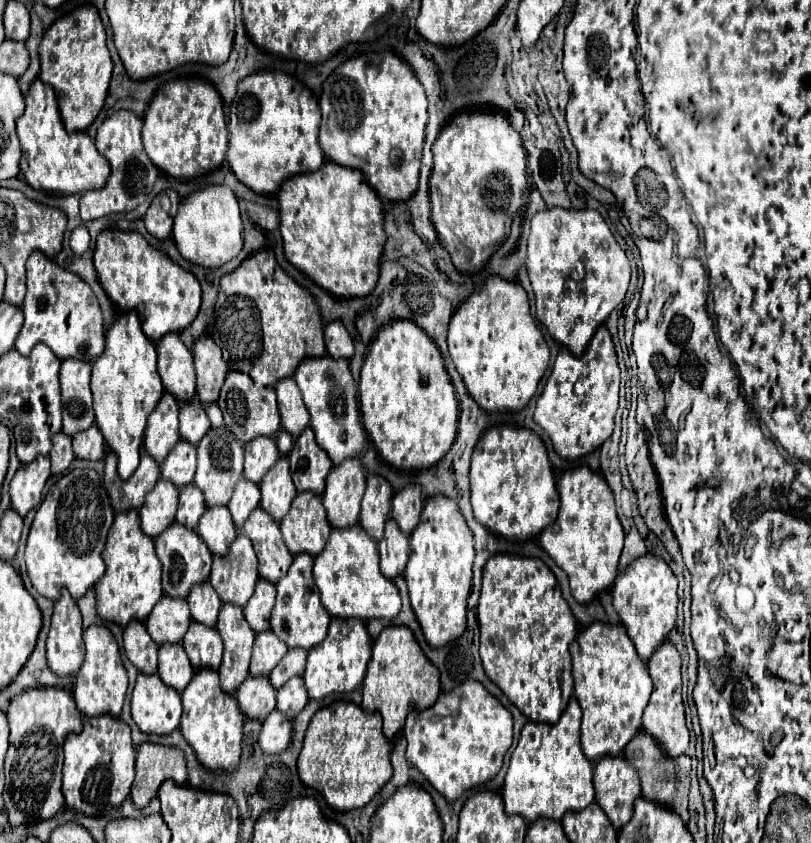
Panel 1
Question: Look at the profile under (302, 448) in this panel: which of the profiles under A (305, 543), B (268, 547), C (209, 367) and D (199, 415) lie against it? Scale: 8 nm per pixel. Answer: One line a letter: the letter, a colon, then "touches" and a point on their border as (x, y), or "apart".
A: touches (309, 491)
B: apart
C: apart
D: apart

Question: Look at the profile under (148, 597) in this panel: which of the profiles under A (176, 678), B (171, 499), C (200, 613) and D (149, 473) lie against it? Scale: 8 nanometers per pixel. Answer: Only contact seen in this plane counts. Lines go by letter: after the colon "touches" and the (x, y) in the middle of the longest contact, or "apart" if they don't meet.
A: apart
B: touches (140, 526)
C: apart
D: touches (126, 509)

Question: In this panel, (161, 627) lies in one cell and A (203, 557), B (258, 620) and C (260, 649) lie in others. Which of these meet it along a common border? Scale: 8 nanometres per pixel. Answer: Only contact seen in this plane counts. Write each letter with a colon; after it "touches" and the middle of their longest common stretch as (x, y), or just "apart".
A: touches (175, 597)
B: apart
C: apart

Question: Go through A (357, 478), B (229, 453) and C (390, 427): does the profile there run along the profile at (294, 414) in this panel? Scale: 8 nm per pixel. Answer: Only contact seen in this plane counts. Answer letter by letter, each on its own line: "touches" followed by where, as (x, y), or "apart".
A: apart
B: apart
C: apart

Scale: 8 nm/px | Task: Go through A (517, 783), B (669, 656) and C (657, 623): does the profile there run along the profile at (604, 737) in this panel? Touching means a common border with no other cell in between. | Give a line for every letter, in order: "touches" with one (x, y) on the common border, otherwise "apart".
A: touches (579, 730)
B: touches (649, 696)
C: touches (632, 642)

